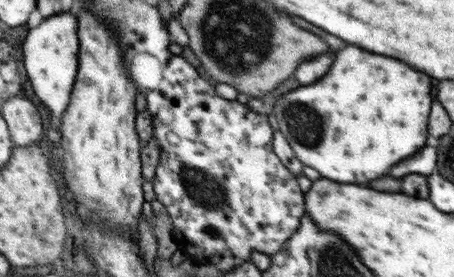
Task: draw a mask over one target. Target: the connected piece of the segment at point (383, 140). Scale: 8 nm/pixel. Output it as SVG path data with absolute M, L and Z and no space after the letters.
M346 46L334 56L336 64L332 64L332 72L328 72L328 76L322 76L316 84L300 86L279 96L272 114L278 122L278 131L300 163L314 168L328 180L364 184L380 178L396 162L412 156L424 146L426 118L432 104L432 84L426 74L416 72L394 58L364 52L356 46Z

